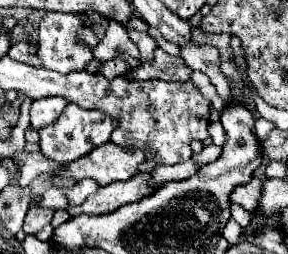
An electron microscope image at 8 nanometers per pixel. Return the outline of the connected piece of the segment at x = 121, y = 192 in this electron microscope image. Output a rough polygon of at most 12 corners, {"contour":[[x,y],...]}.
{"contour":[[149,173],[99,187],[71,217],[103,215],[151,195]]}

